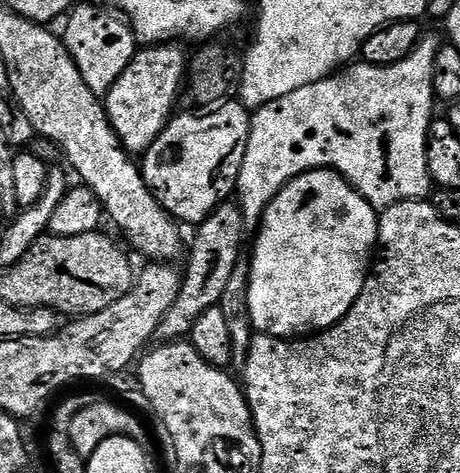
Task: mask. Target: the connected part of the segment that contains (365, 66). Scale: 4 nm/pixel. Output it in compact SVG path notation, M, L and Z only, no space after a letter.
M425 34L416 42L416 48L402 61L398 61L394 65L390 65L389 67L375 67L373 63L360 61L355 65L348 65L343 69L337 70L322 81L314 81L314 85L302 85L302 89L294 89L294 93L286 93L286 97L278 97L278 101L270 101L266 105L255 108L254 114L252 115L250 133L248 134L246 157L242 157L242 169L240 170L240 175L236 179L234 188L235 198L240 198L240 200L238 200L238 206L240 208L240 217L243 226L245 228L252 227L251 229L259 228L260 220L263 219L264 211L270 205L270 201L274 201L274 197L289 181L307 171L322 171L327 169L336 172L336 174L341 175L370 206L377 209L393 207L395 203L405 203L411 199L419 199L421 201L427 200L434 187L432 178L428 172L428 162L426 161L428 130L434 118L432 103L434 104L434 100L436 99L436 94L432 88L432 78L434 77L434 57L438 57L441 46L442 40L440 40L438 36Z

